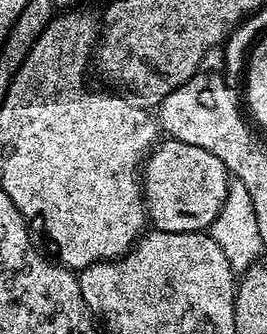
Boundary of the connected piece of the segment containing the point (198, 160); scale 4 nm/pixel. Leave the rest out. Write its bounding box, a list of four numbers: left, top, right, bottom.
[142,138,230,233]

